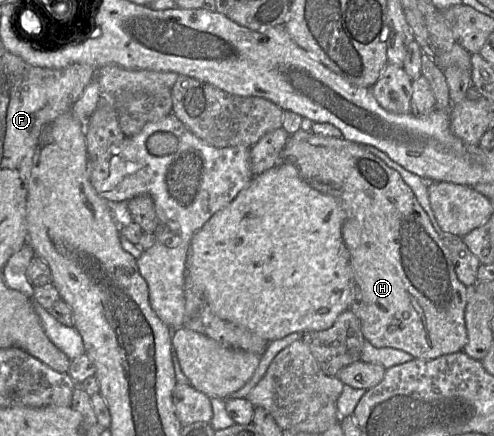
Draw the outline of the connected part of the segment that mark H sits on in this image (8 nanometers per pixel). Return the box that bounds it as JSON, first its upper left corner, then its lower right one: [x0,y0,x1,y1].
[281,129,467,359]

